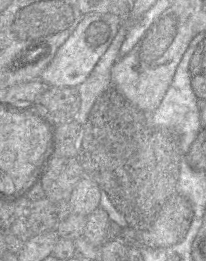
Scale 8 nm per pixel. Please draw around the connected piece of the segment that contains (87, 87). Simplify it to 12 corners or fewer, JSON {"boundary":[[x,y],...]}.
{"boundary":[[123,23],[88,78],[78,86],[84,125],[97,98],[112,87],[111,71],[130,30]]}

